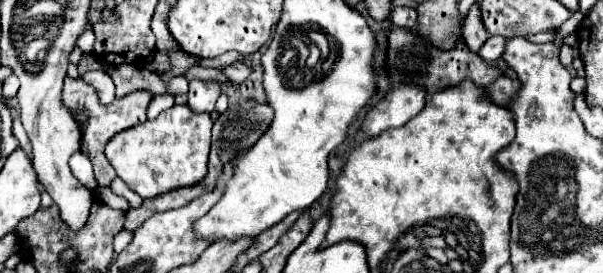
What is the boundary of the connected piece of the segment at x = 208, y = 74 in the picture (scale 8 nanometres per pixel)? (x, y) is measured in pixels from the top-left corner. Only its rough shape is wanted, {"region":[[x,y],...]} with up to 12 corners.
{"region":[[191,67],[183,73],[189,79],[227,83],[219,69]]}

